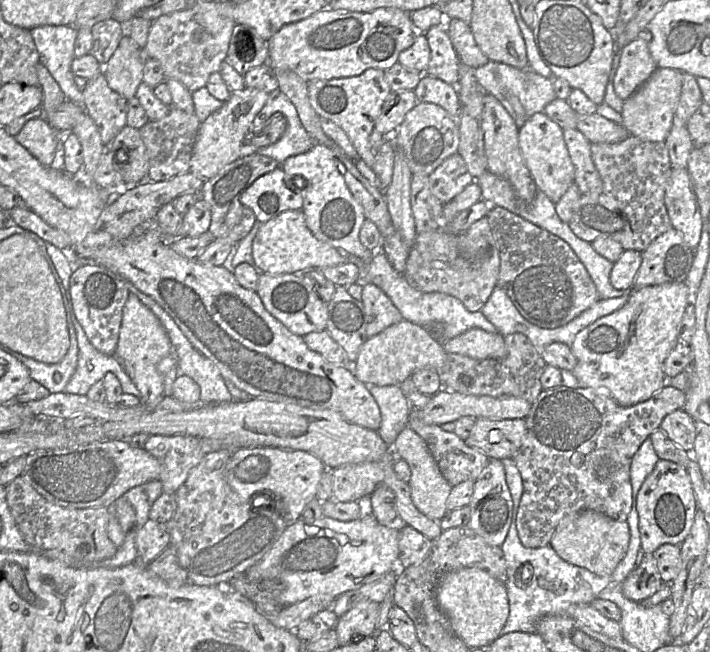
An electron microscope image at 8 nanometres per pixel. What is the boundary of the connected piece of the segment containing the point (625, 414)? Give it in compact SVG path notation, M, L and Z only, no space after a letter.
M666 384L661 390L656 392L650 399L640 402L636 405L623 407L608 395L605 388L591 387L568 387L565 385L556 386L550 389L542 390L536 400L533 402L530 412L525 418L527 437L521 448L513 457L517 468L520 471L523 482L523 494L520 500L520 506L517 514L517 531L521 543L527 548L539 548L550 544L550 540L561 520L569 514L584 510L592 510L602 513L617 521L627 521L628 515L632 509L632 484L631 484L631 464L635 453L638 451L646 438L657 429L664 417L675 410L683 410L686 401L685 391L679 390Z

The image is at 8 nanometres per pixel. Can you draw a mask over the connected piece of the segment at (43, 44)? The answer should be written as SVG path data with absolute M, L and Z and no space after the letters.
M44 25L30 29L30 34L39 55L39 62L46 67L66 98L71 102L82 105L83 93L76 86L75 75L71 70L71 64L75 58L74 44L77 32L78 28L72 25Z

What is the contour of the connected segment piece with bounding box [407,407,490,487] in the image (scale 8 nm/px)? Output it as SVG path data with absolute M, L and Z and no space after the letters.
M412 407L407 425L426 442L441 473L452 487L464 481L475 482L490 461L485 453L468 446L454 431L445 431L440 425L425 424Z

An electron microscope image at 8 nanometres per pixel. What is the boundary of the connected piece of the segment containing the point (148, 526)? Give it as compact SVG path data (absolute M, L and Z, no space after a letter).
M148 519L137 531L137 560L147 565L170 545L170 533L166 525Z

